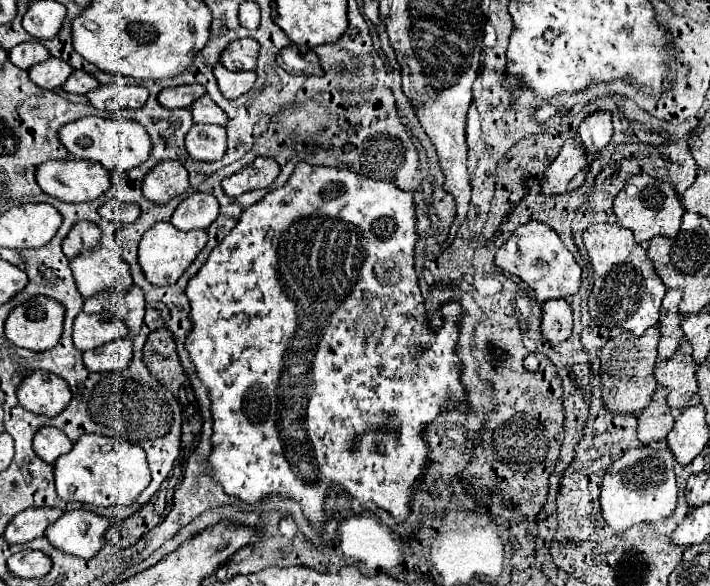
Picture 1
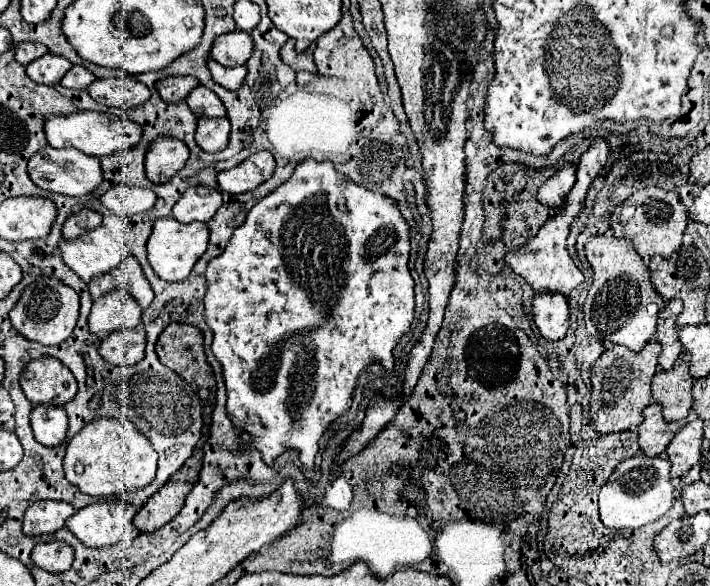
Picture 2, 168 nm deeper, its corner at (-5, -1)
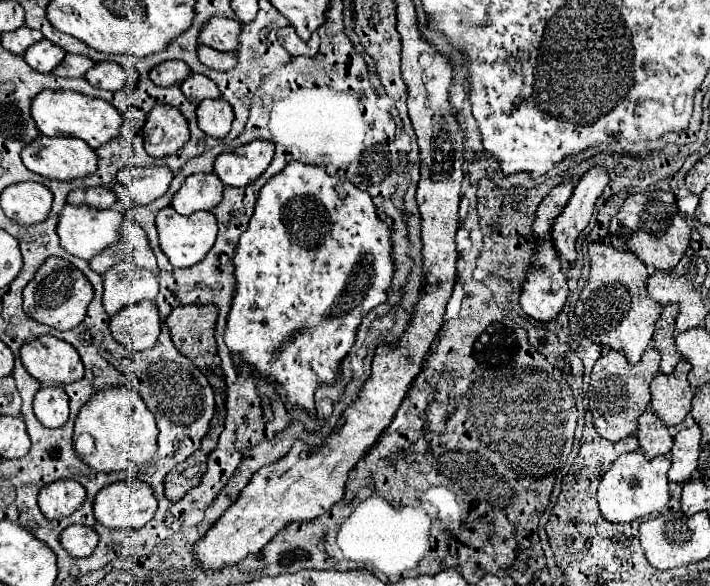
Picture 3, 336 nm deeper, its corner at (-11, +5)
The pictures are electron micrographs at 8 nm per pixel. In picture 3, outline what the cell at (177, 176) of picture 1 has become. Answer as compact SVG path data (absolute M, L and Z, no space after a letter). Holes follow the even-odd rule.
M157 104L147 114L143 136L147 154L153 158L163 158L183 148L183 144L189 140L187 120L175 106Z

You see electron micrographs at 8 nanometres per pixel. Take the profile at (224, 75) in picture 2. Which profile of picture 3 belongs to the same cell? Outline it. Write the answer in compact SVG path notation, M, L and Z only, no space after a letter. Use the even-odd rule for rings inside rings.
M203 44L197 46L197 56L205 66L213 70L229 70L231 66L235 66L235 56L231 52L217 52Z

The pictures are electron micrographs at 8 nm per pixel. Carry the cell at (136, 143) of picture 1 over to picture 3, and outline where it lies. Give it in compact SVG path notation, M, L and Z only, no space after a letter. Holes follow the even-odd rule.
M43 90L31 100L31 116L35 120L35 126L45 136L75 136L85 140L93 150L99 148L103 142L109 142L115 138L115 134L121 132L123 118L121 112L99 98L91 98L85 94L79 94L75 90Z

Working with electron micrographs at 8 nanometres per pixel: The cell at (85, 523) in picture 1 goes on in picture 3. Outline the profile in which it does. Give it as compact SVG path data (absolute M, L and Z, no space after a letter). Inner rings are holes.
M119 480L99 490L93 510L107 528L143 528L157 510L157 498L143 480Z

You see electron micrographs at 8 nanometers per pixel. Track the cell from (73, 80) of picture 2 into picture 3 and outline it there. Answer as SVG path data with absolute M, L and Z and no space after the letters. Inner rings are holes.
M67 54L63 58L63 62L53 70L53 74L63 76L63 78L83 78L91 66L93 66L93 62L87 56Z

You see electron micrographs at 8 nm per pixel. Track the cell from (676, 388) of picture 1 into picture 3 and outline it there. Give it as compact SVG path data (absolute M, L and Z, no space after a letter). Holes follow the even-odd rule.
M681 360L677 364L677 368L671 374L657 374L651 382L651 410L655 412L655 416L665 424L665 426L677 426L685 420L685 416L691 410L691 398L693 398L693 390L687 382L687 360Z

